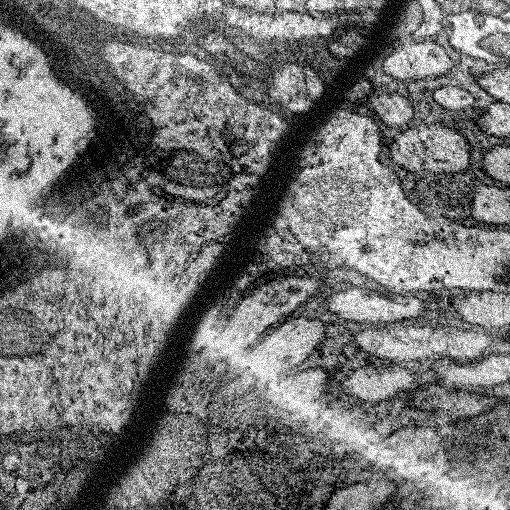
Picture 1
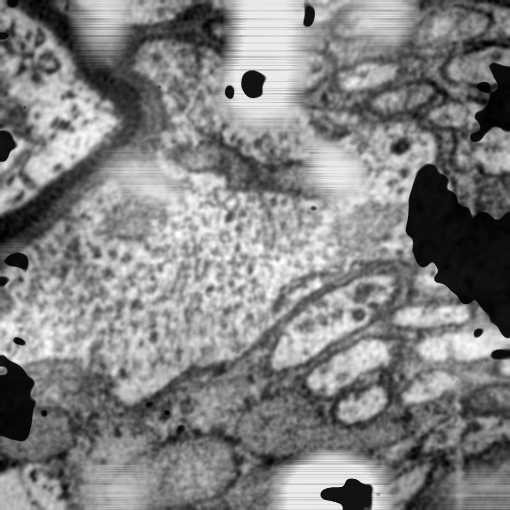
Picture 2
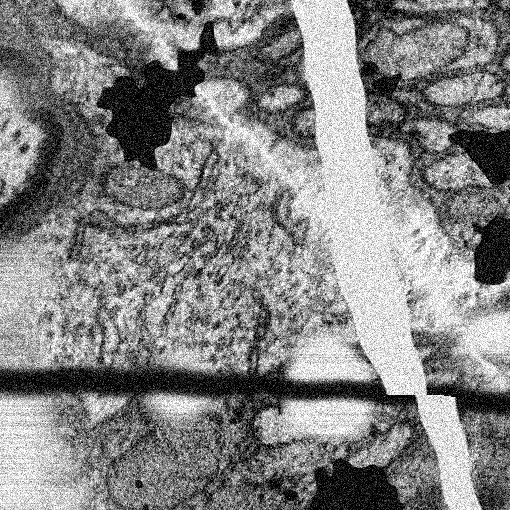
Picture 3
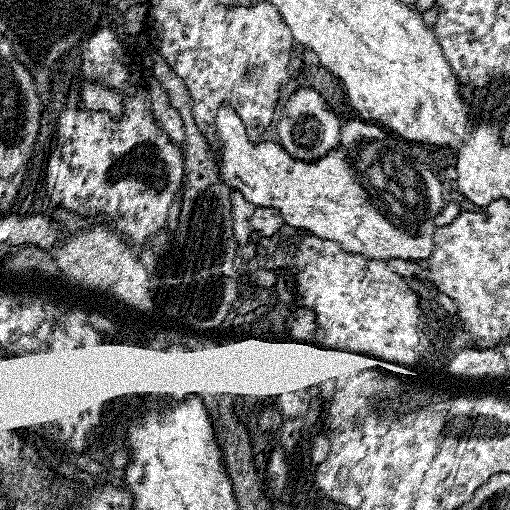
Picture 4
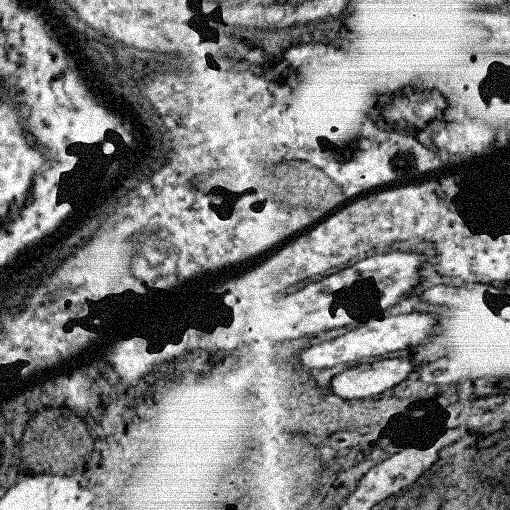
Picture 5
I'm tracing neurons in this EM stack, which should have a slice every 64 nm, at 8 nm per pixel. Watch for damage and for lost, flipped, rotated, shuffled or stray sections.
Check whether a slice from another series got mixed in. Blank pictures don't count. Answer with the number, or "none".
4

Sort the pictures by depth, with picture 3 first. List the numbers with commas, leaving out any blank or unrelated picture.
3, 1, 2, 5

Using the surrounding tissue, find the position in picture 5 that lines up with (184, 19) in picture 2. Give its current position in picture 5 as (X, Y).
(178, 49)

